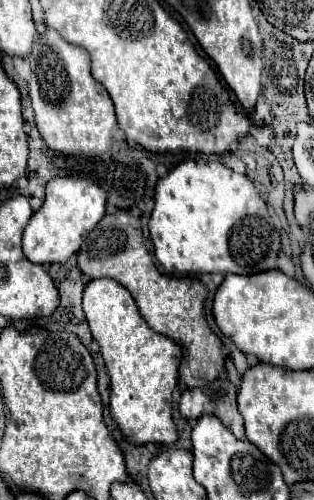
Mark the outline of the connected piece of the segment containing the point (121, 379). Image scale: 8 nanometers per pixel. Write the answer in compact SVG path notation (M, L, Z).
M111 278L91 280L87 284L83 292L83 312L111 376L111 416L121 434L135 446L173 444L177 430L171 412L181 346L153 332L141 318L131 294Z

